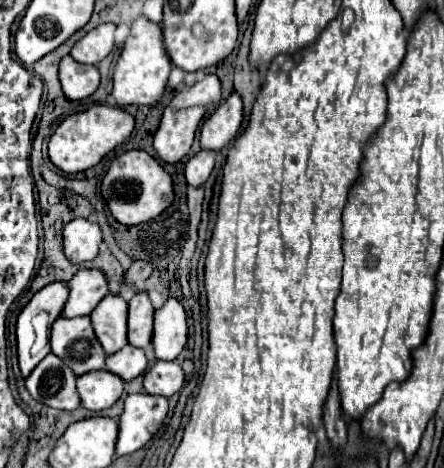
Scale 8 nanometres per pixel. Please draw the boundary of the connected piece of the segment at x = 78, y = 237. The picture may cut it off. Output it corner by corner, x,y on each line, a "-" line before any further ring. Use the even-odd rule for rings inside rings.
76,218
64,226
62,238
66,258
72,260
72,264
82,264
96,258
98,246
102,242
102,232
96,222

